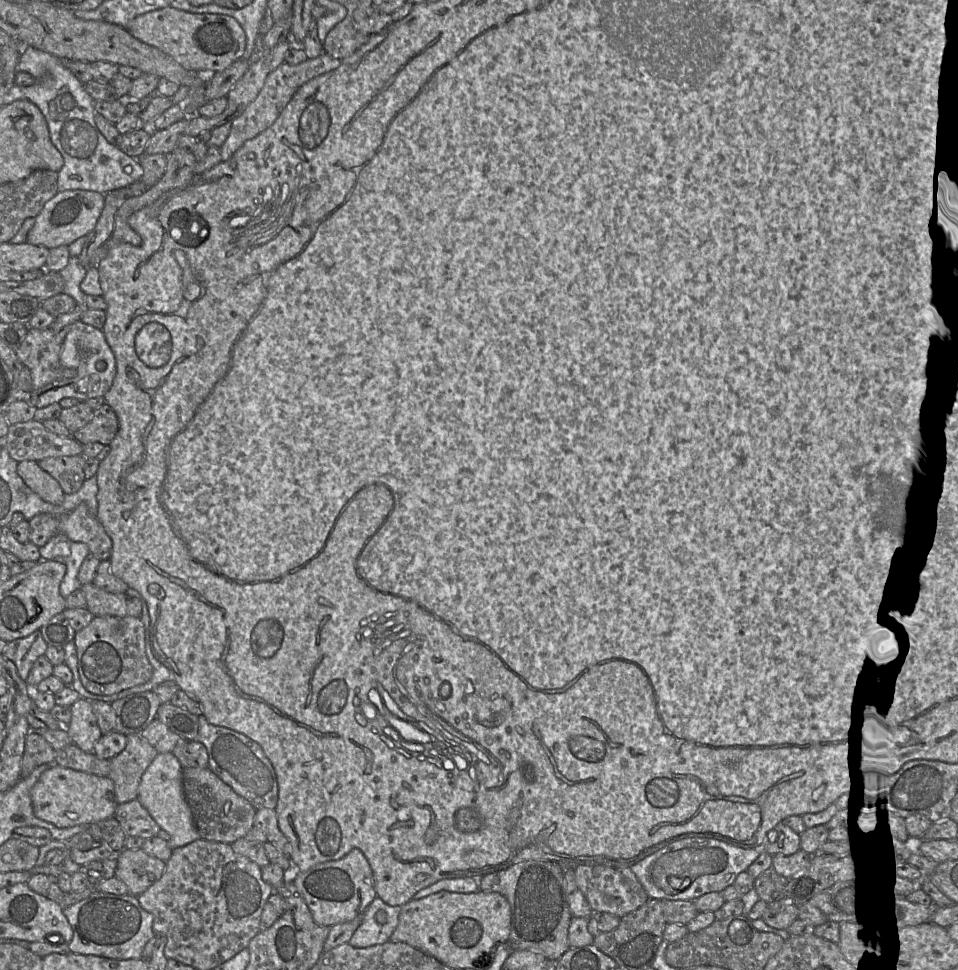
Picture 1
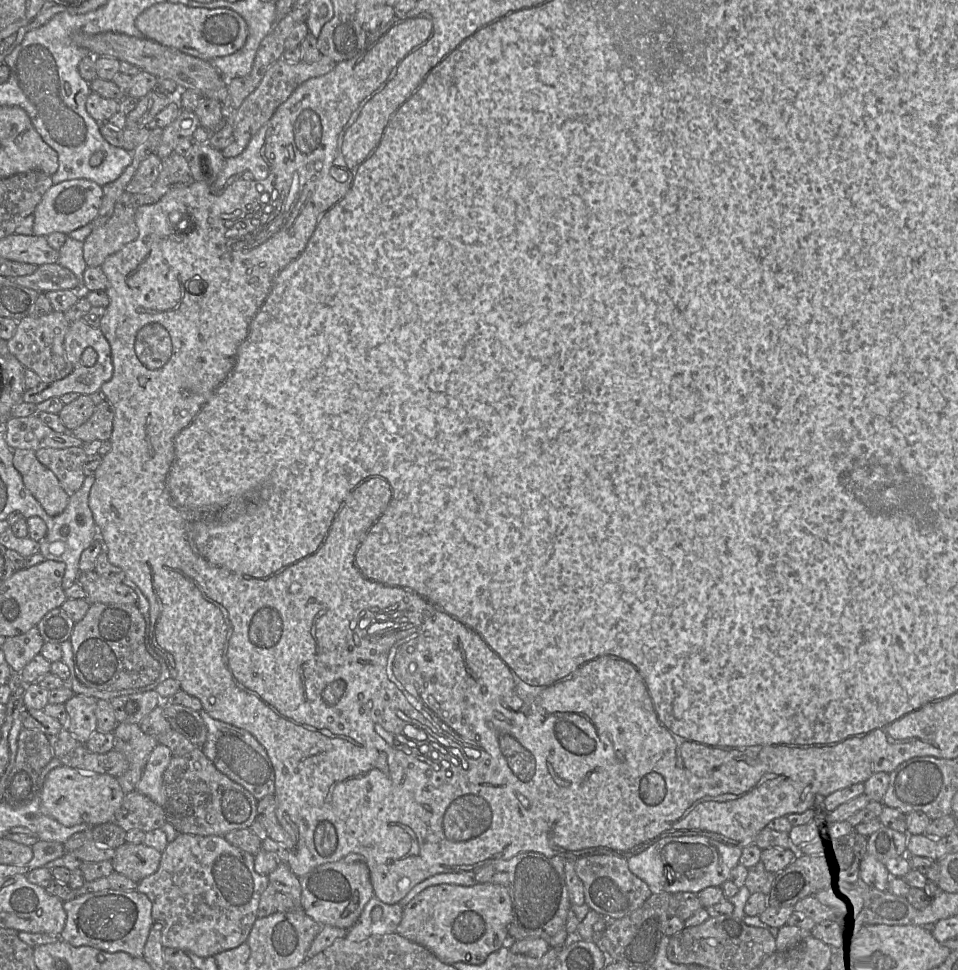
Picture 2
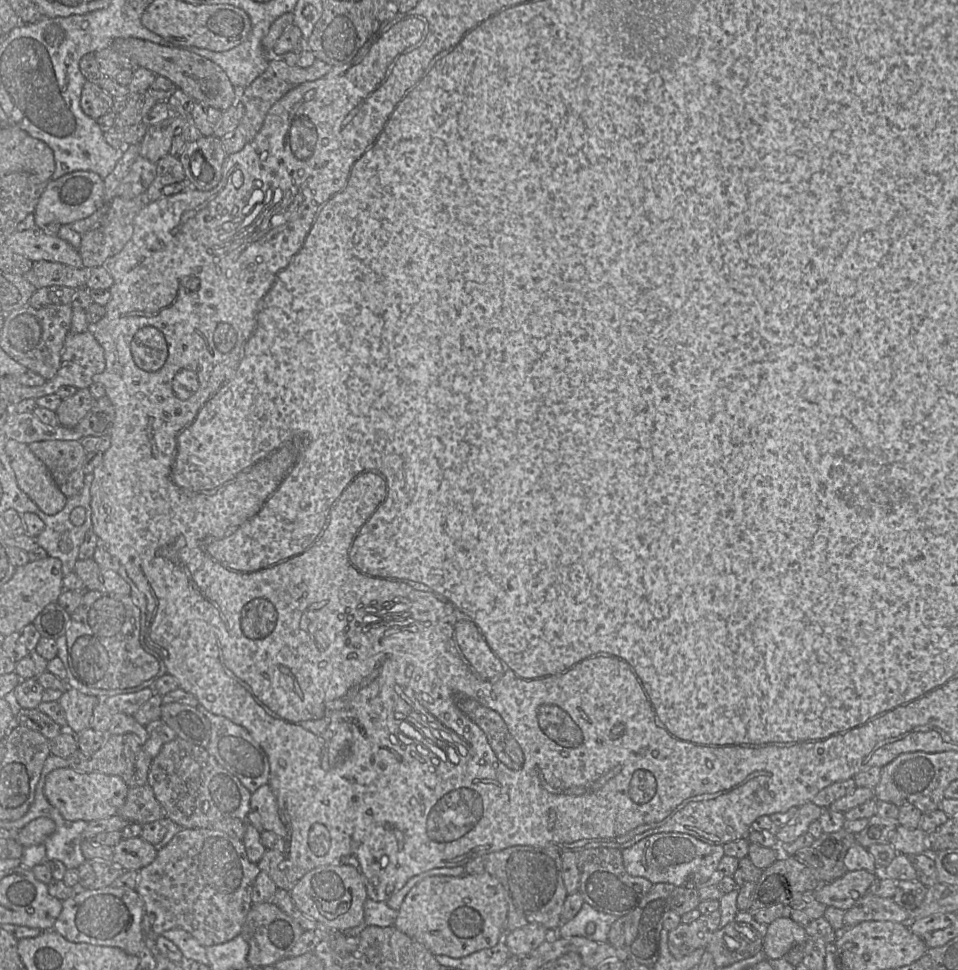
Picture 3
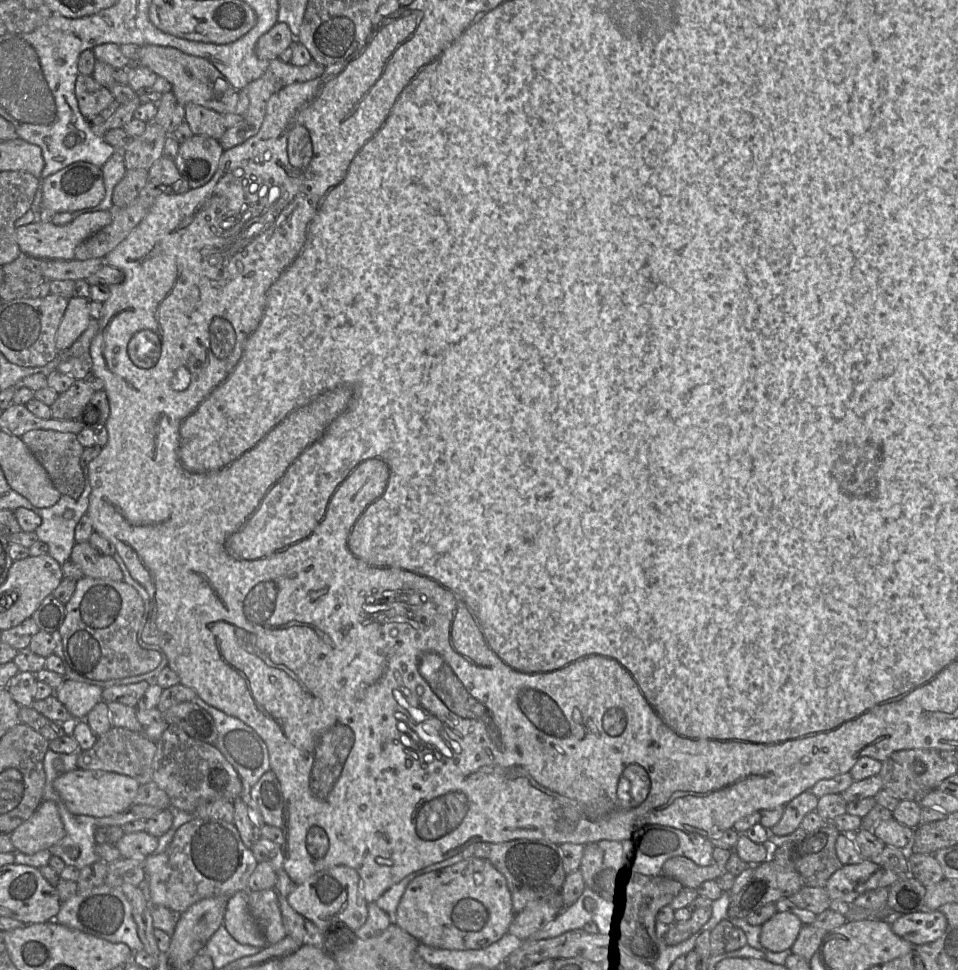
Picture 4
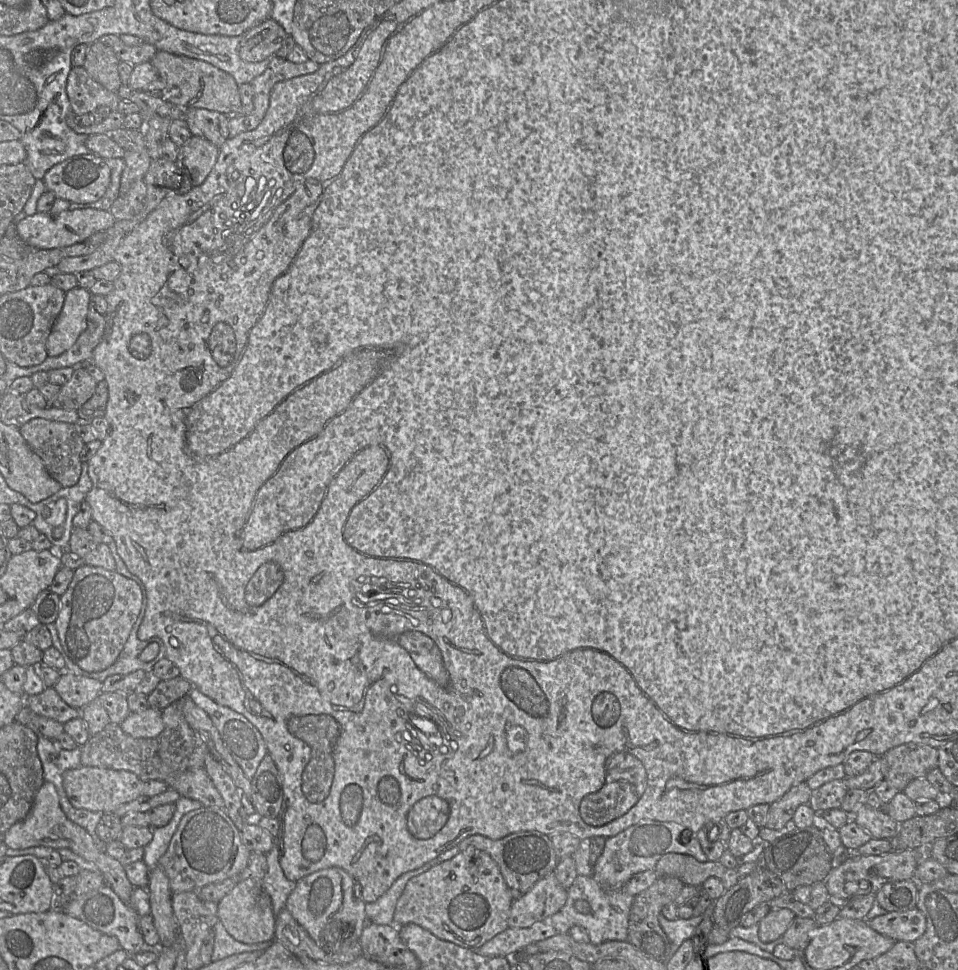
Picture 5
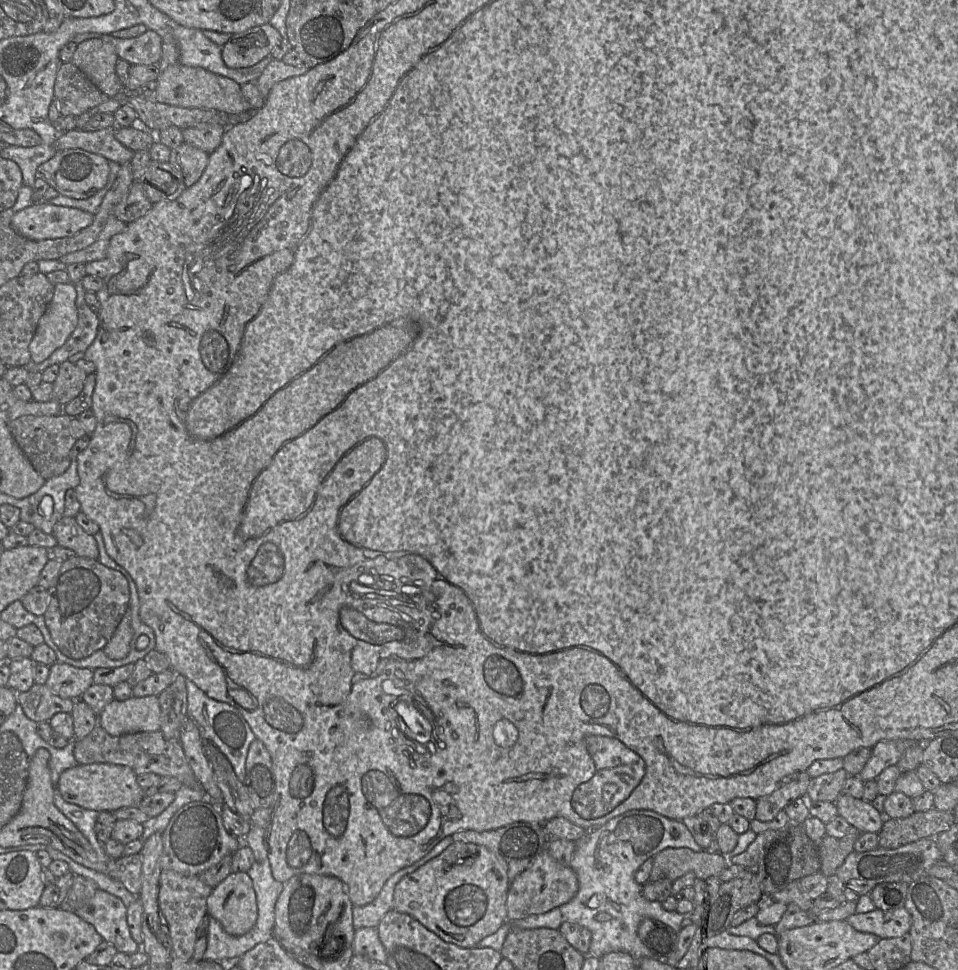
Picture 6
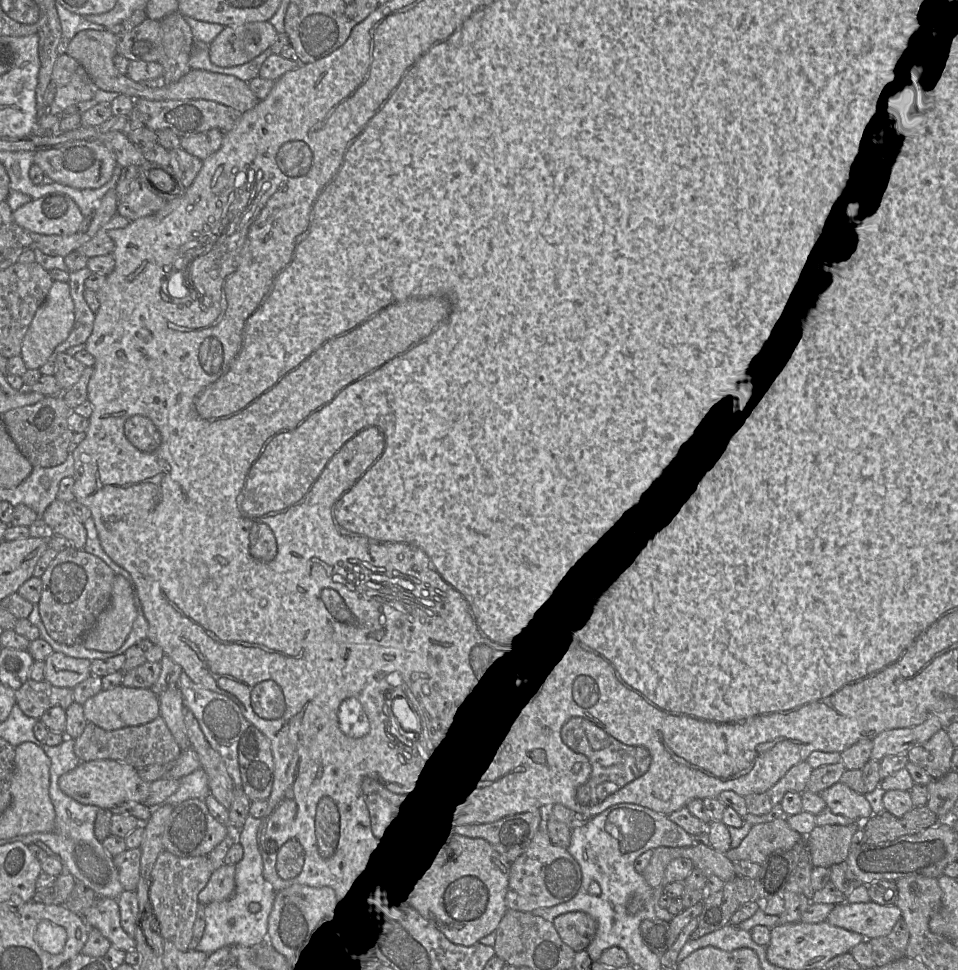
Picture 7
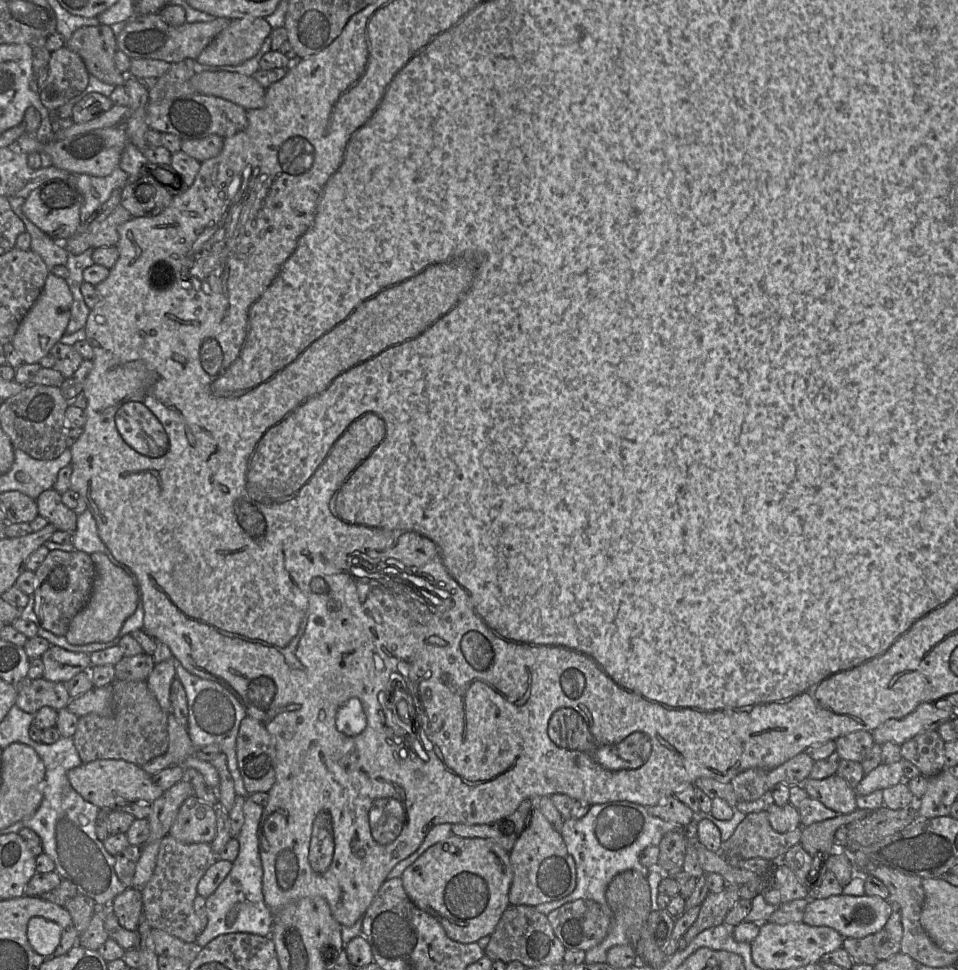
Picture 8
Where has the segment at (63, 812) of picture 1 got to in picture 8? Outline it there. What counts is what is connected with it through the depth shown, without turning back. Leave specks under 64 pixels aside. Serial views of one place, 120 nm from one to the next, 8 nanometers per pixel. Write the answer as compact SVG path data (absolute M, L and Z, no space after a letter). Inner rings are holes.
M103 759L82 763L70 769L67 778L78 794L100 809L112 809L122 802L152 803L164 793L153 782L152 776L146 773L141 766L124 760Z

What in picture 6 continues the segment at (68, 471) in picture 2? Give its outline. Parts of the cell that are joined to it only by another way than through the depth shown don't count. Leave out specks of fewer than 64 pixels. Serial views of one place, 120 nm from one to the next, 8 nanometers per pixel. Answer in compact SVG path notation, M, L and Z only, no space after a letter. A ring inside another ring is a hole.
M62 412L53 416L24 415L7 423L14 440L45 480L63 474L70 465L71 449L76 442L70 427L72 418Z

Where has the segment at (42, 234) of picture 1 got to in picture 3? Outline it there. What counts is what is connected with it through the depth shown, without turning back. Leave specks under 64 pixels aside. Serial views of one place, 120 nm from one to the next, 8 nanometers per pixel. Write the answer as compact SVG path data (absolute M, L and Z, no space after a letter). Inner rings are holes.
M78 170L65 174L57 179L51 179L39 198L34 211L35 225L43 229L49 223L70 225L84 219L102 207L104 180L95 172Z

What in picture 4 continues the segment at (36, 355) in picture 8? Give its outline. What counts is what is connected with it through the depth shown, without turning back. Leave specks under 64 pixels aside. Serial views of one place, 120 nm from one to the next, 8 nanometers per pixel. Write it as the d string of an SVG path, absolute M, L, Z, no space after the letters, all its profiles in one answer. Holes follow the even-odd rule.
M73 296L59 324L55 344L59 351L69 348L87 329L91 316L87 298Z

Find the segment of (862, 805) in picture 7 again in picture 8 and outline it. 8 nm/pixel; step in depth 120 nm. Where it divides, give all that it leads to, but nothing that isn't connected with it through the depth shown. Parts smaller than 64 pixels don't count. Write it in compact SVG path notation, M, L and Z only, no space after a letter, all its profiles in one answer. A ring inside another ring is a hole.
M837 774L821 780L809 777L801 786L809 798L818 800L838 814L849 814L858 809L854 788Z

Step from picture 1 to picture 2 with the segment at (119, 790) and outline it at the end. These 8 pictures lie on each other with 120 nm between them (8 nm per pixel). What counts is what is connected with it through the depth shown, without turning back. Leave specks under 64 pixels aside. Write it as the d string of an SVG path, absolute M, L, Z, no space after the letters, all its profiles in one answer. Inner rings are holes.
M118 723L114 731L114 748L125 755L129 762L129 767L125 773L116 777L125 794L134 791L141 779L145 765L155 746L158 744L156 737L144 733L138 724Z

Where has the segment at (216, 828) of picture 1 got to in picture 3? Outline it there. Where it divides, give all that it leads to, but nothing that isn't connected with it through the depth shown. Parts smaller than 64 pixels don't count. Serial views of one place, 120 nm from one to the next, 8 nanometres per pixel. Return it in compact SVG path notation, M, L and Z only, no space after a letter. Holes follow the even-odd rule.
M180 737L163 744L150 766L148 784L153 788L156 799L166 810L167 817L183 828L209 828L214 821L224 818L247 820L251 811L250 790L235 775L223 768L205 747Z

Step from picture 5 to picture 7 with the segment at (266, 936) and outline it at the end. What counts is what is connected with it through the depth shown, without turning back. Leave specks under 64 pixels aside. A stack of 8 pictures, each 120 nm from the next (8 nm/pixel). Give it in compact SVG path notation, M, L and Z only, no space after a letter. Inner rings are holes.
M223 864L211 873L208 883L198 895L199 903L207 905L227 900L235 891L235 865Z

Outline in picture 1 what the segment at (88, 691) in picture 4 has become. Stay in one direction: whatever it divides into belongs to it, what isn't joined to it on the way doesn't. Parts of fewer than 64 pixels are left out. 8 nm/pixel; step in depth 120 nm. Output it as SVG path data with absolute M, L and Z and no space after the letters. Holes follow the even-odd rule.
M80 697L71 706L71 720L67 732L72 743L85 752L93 752L95 743L103 735L93 711L92 702Z

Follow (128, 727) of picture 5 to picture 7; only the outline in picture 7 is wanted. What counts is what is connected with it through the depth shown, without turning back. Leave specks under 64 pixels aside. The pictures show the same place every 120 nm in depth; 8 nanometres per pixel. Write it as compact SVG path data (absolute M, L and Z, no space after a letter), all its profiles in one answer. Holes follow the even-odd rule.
M122 685L100 691L87 699L82 706L86 720L107 731L146 724L160 716L158 696L151 689Z

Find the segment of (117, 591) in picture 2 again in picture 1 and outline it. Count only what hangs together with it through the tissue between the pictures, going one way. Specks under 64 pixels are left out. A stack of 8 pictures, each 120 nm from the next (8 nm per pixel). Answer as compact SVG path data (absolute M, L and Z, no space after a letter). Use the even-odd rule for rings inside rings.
M93 583L80 587L85 598L86 608L94 616L115 616L115 617L140 617L142 613L141 601L132 598L126 593L109 593Z

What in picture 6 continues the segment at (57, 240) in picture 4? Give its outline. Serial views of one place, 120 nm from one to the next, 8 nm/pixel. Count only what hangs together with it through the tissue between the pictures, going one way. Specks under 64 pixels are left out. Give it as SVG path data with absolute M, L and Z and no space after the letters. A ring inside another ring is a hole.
M41 202L14 213L11 224L25 238L46 240L73 236L93 219L93 214L82 209Z

